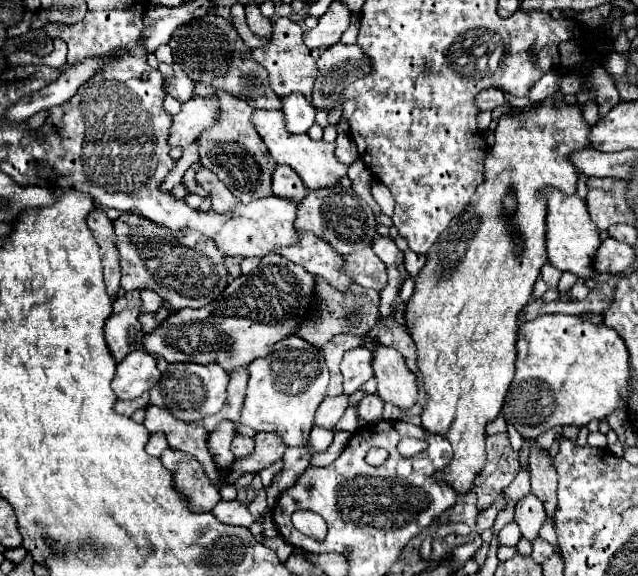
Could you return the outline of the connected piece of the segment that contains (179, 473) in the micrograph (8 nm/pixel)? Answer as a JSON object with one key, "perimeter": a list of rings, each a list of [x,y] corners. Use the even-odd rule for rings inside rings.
{"perimeter":[[[165,449],[161,463],[173,471],[175,487],[191,499],[195,511],[211,511],[221,501],[219,489],[207,479],[207,473],[195,457],[177,449]]]}

